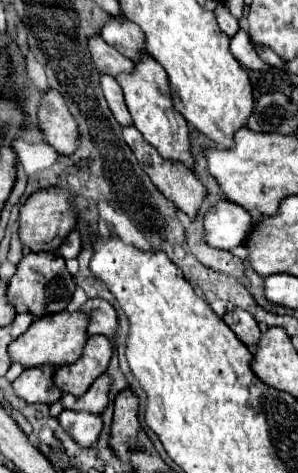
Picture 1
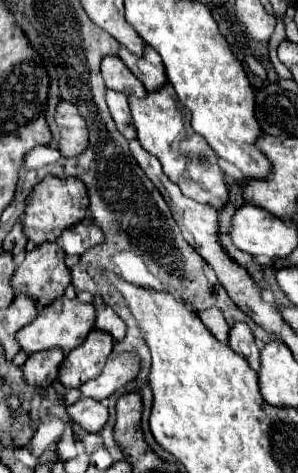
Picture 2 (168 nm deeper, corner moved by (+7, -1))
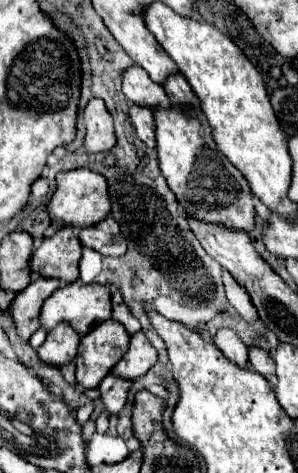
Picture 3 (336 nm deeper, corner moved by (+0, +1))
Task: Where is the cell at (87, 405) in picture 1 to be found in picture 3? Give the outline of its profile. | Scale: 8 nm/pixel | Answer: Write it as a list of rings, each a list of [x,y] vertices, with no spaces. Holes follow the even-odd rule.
[[[138,332],[130,338],[128,352],[112,368],[110,374],[116,378],[122,378],[122,380],[136,380],[136,378],[144,376],[156,364],[156,360],[158,360],[158,354],[156,354],[154,346],[146,340],[146,336],[142,332]]]

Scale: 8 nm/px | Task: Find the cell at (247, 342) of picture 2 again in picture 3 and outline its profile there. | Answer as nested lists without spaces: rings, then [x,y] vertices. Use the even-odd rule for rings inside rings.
[[[250,346],[248,348],[248,362],[250,366],[260,372],[268,382],[274,382],[274,360],[270,358],[270,354],[258,346]]]

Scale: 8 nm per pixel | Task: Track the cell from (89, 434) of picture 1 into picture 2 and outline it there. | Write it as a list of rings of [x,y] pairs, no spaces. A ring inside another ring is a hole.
[[[81,398],[73,406],[69,406],[69,416],[87,432],[99,432],[109,418],[109,410],[105,402],[97,402],[93,398]]]

